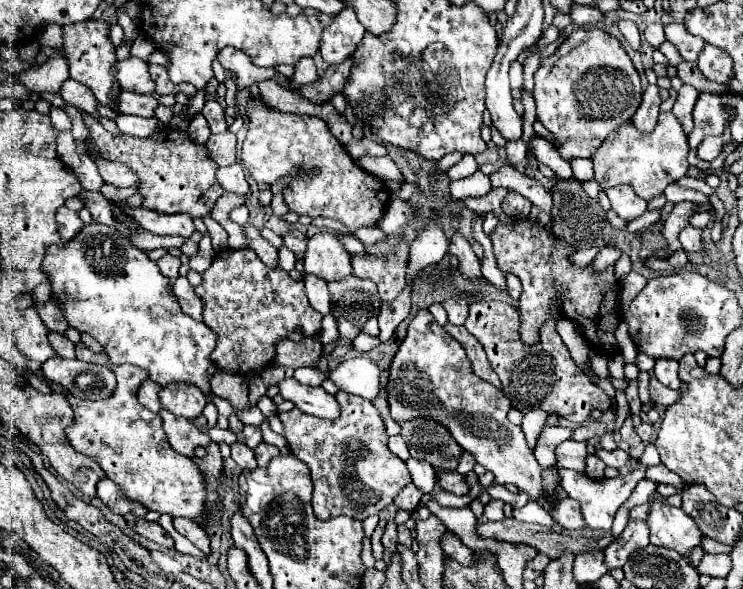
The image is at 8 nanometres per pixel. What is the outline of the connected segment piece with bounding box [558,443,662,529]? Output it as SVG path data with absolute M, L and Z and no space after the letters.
M650 443L640 459L640 467L634 469L634 473L626 475L626 477L616 477L616 479L590 479L578 471L570 471L570 469L558 469L558 475L560 475L560 485L566 489L566 493L570 493L572 499L576 499L580 505L582 505L582 517L586 521L586 527L590 529L610 529L612 527L612 521L614 521L614 515L616 511L622 507L622 503L630 497L632 489L636 487L636 483L640 479L644 479L644 467L648 465L660 465L660 455L656 451L656 447Z

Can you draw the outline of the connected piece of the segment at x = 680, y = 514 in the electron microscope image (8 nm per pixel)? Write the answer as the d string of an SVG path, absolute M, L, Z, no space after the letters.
M652 501L646 523L650 527L652 545L662 545L682 555L690 555L692 547L700 545L700 529L680 507L672 507L664 501Z

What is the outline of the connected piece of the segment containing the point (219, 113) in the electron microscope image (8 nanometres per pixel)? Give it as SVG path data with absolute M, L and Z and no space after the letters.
M214 97L206 99L206 105L204 105L204 109L202 109L202 115L206 117L208 127L210 127L210 131L212 131L214 135L224 133L224 131L228 129L226 119L224 119L224 109L222 109L222 105L220 105Z

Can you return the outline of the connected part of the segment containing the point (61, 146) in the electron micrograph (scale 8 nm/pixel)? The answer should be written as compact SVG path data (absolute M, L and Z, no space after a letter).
M58 131L58 137L56 137L56 145L58 145L58 155L60 159L70 167L70 169L76 169L80 165L80 157L76 153L76 143L74 143L74 137L70 131Z

